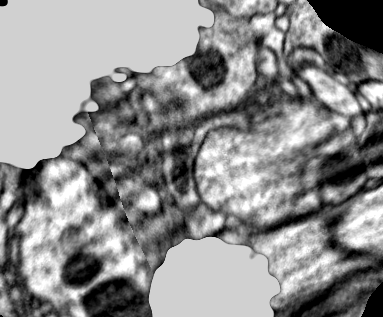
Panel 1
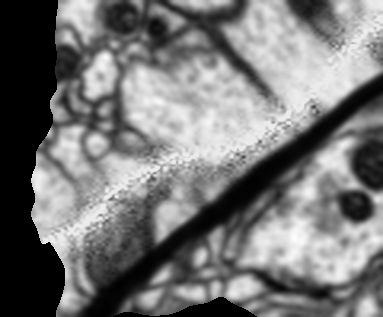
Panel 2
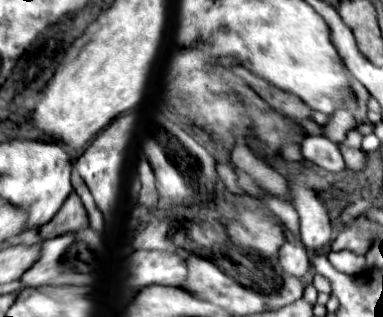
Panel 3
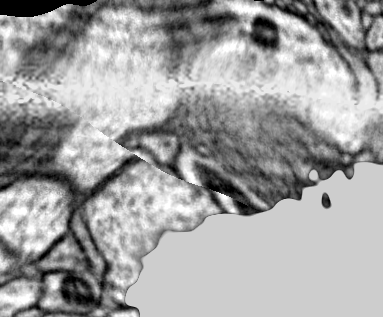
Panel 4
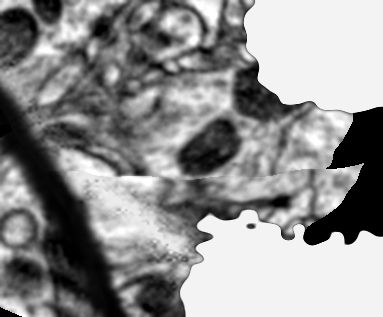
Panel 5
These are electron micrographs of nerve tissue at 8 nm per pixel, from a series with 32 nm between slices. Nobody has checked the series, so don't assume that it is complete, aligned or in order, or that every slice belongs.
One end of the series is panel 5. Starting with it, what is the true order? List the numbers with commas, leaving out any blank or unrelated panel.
5, 1, 2, 4, 3

